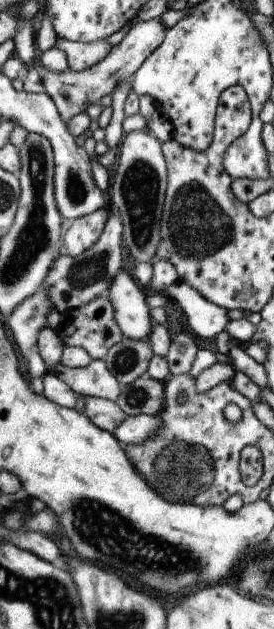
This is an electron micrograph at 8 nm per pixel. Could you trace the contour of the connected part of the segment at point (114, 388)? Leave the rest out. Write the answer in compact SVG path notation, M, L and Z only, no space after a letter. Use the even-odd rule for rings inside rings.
M90 361L82 369L70 369L58 363L50 367L46 373L58 377L78 397L96 397L116 403L116 397L120 395L120 385L108 373L104 361Z

